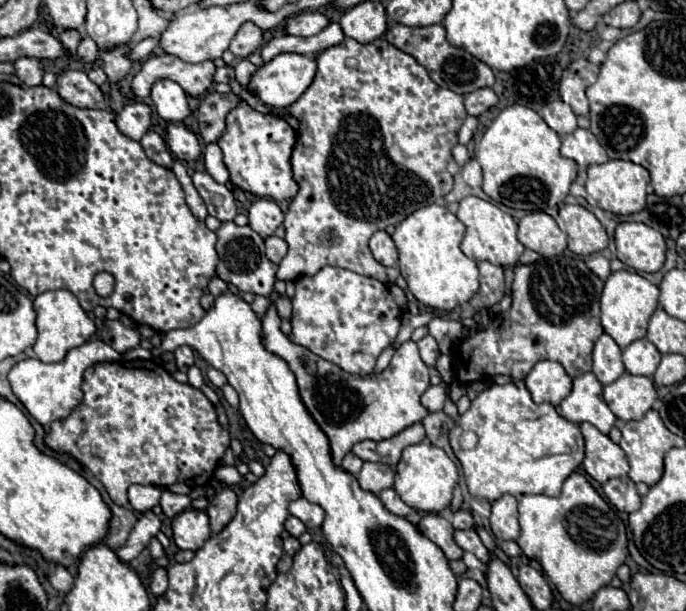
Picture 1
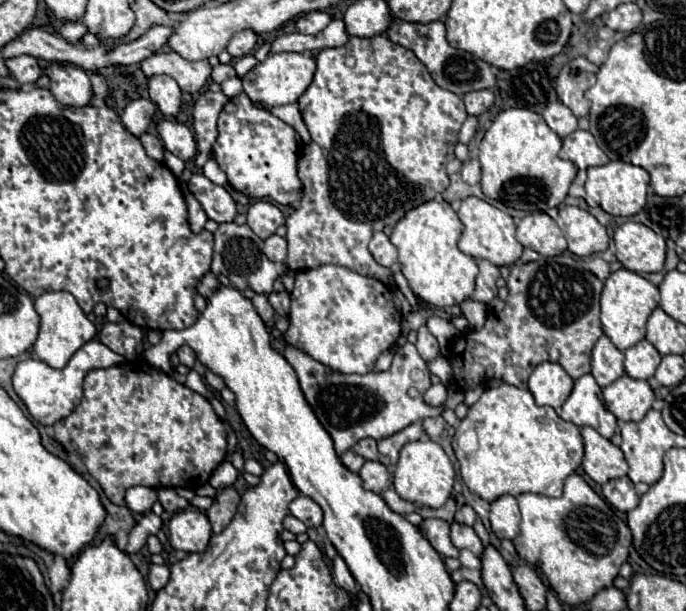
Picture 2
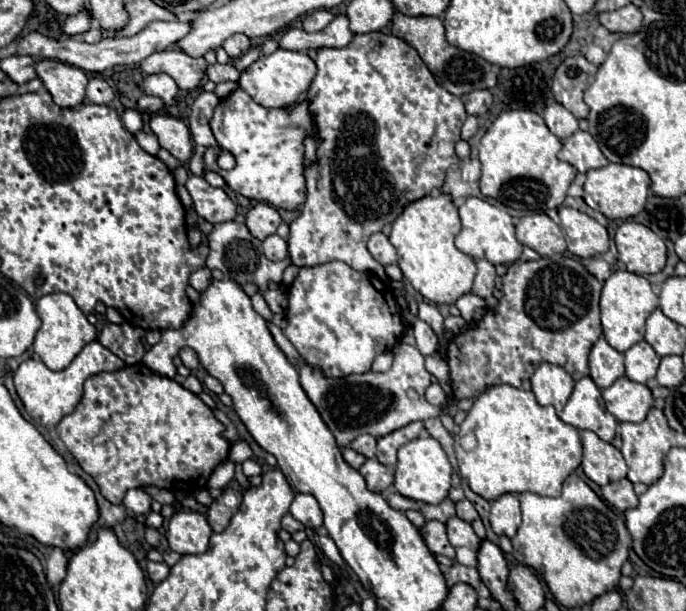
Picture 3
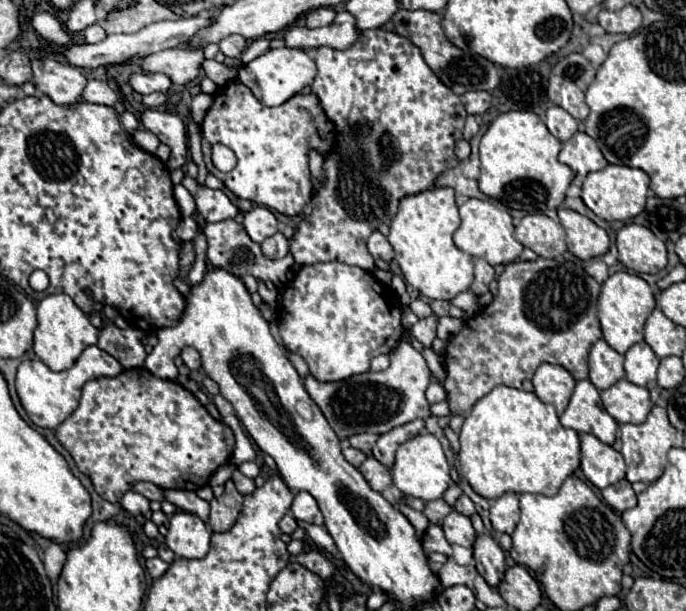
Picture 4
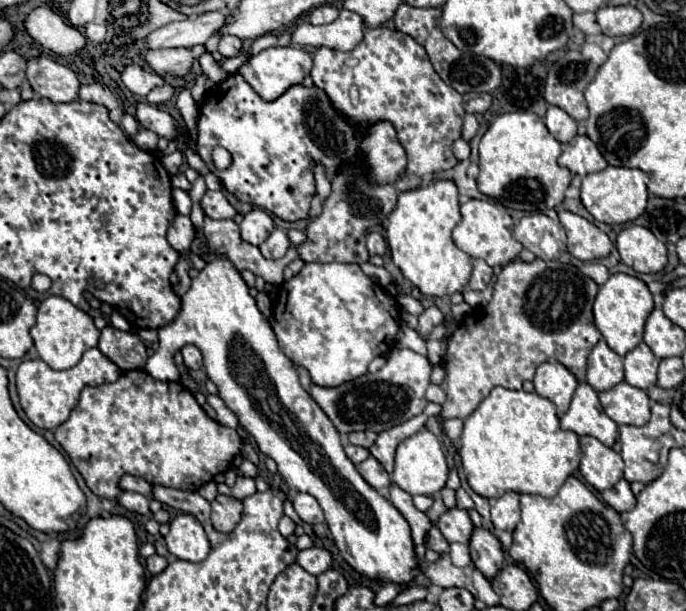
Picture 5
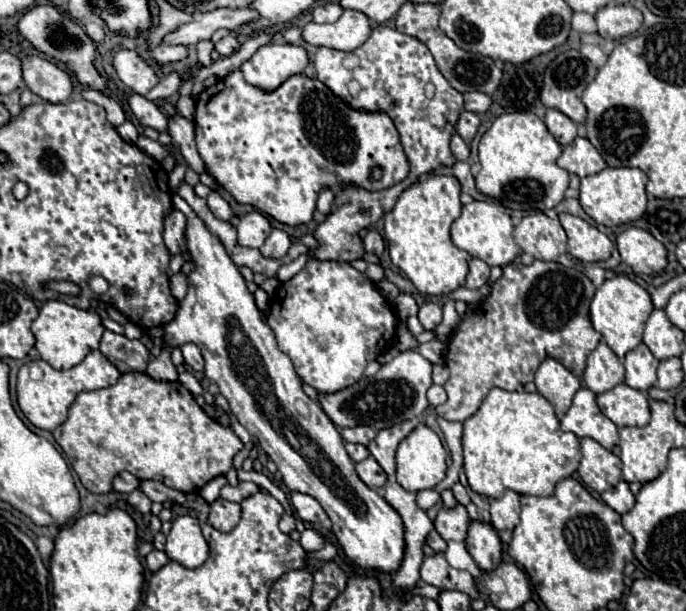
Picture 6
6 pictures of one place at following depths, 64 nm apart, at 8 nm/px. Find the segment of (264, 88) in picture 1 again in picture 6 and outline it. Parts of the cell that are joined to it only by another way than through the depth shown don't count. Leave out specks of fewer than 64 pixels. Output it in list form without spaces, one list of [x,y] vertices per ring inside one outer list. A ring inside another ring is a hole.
[[[266,44],[256,50],[256,54],[242,64],[242,74],[252,86],[274,92],[288,76],[302,74],[310,62],[306,48],[294,44]]]

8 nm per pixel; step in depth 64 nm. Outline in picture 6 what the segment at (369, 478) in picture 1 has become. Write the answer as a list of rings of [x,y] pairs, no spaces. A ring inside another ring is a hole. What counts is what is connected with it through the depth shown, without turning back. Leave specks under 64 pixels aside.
[[[368,456],[362,462],[358,462],[356,464],[356,472],[364,480],[364,484],[370,486],[372,490],[382,488],[386,484],[386,472],[380,468],[380,464],[372,456]]]

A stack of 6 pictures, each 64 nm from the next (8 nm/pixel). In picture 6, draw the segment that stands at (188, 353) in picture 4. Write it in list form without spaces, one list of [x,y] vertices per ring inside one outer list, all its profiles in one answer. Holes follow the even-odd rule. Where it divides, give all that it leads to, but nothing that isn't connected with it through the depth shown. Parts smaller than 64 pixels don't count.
[[[184,344],[180,350],[182,350],[182,354],[184,354],[186,364],[188,364],[188,366],[190,366],[194,372],[204,370],[204,358],[202,358],[200,348],[198,348],[196,344]]]

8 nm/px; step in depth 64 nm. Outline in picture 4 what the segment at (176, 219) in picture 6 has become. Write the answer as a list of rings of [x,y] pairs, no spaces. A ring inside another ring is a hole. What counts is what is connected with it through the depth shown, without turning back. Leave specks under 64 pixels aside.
[[[183,217],[181,220],[181,224],[184,224],[184,229],[174,230],[172,233],[172,237],[178,243],[185,243],[188,240],[192,240],[198,232],[200,232],[200,226],[198,226],[198,222],[193,220],[191,217]]]

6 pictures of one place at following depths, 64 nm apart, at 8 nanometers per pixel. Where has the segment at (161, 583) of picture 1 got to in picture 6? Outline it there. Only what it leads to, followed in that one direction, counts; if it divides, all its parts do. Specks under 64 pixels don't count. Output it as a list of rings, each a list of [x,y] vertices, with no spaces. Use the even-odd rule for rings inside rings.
[[[152,550],[152,552],[146,556],[146,564],[148,564],[150,572],[160,570],[166,562],[168,562],[168,556],[166,556],[164,552],[158,552],[158,550]]]

